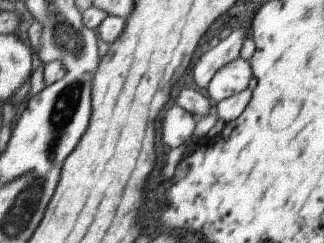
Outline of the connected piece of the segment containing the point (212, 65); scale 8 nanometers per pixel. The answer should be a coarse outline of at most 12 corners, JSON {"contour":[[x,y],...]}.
{"contour":[[244,32],[228,37],[199,57],[192,80],[201,90],[220,67],[239,58]]}

